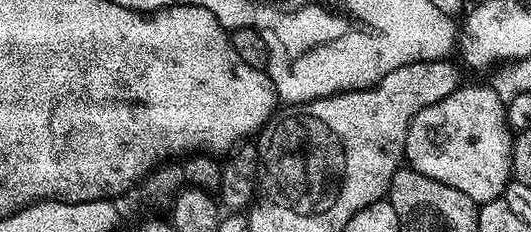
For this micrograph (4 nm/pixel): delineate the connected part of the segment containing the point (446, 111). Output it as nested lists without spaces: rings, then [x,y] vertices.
[[[466,85],[411,119],[405,157],[410,168],[429,179],[457,187],[457,191],[465,191],[476,203],[497,200],[506,194],[513,177],[513,129],[507,126],[507,113],[497,90],[487,85]]]

